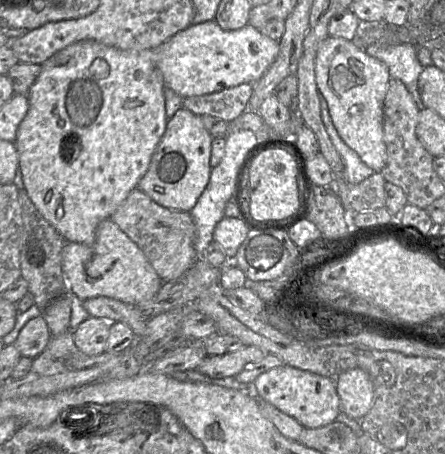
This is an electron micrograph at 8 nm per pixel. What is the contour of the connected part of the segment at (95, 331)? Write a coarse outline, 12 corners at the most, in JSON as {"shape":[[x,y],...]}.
{"shape":[[89,316],[72,331],[88,356],[105,352],[111,323]]}

